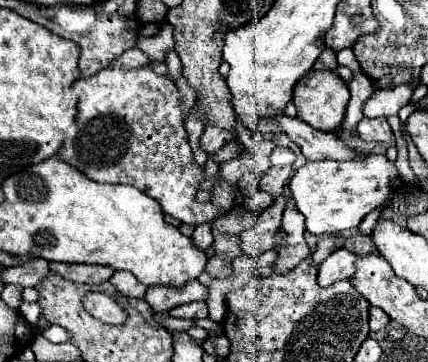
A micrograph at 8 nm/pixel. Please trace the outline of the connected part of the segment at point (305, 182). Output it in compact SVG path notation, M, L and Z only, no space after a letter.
M362 155L354 161L318 161L304 163L290 177L290 193L294 199L294 207L304 215L304 227L308 233L334 235L340 231L356 229L360 221L378 205L382 205L392 193L388 181L392 175L398 175L392 161L384 155Z

